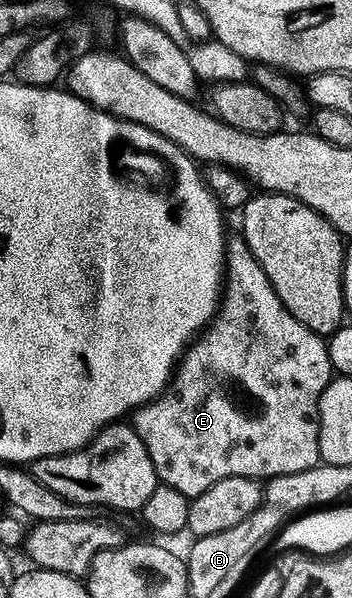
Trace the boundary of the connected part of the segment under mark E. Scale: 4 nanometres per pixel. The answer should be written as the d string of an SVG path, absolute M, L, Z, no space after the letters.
M234 236L226 244L226 269L218 311L214 313L209 326L205 327L183 350L168 389L153 398L151 402L145 402L143 406L139 406L137 410L133 411L132 425L134 431L140 436L140 440L144 440L144 448L148 448L148 456L152 456L152 464L158 473L159 483L176 488L176 492L180 492L188 499L200 496L200 492L204 492L204 488L212 488L212 484L216 484L216 480L224 480L228 476L269 480L288 472L304 472L304 468L312 468L319 465L320 462L318 456L318 401L324 388L330 383L331 377L332 367L323 335L311 332L307 326L300 324L300 320L296 320L296 316L292 316L292 312L288 312L288 308L284 308L280 296L276 296L276 288L272 288L272 280L268 280L264 268L260 268L256 256L252 256L246 241L240 236Z

